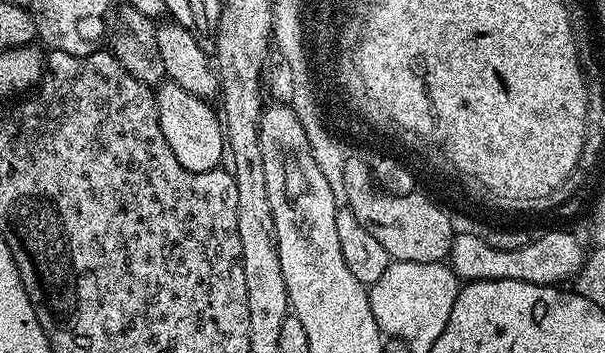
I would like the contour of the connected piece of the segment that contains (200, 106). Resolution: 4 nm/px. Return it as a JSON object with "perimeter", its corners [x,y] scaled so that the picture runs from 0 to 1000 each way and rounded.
{"perimeter":[[[273,232],[258,252],[260,309],[263,312],[263,357],[269,368],[269,391],[276,391],[276,414],[283,414],[283,436],[296,448],[296,470],[317,487],[349,487],[375,431],[367,343],[344,283],[331,283],[294,238]]]}

